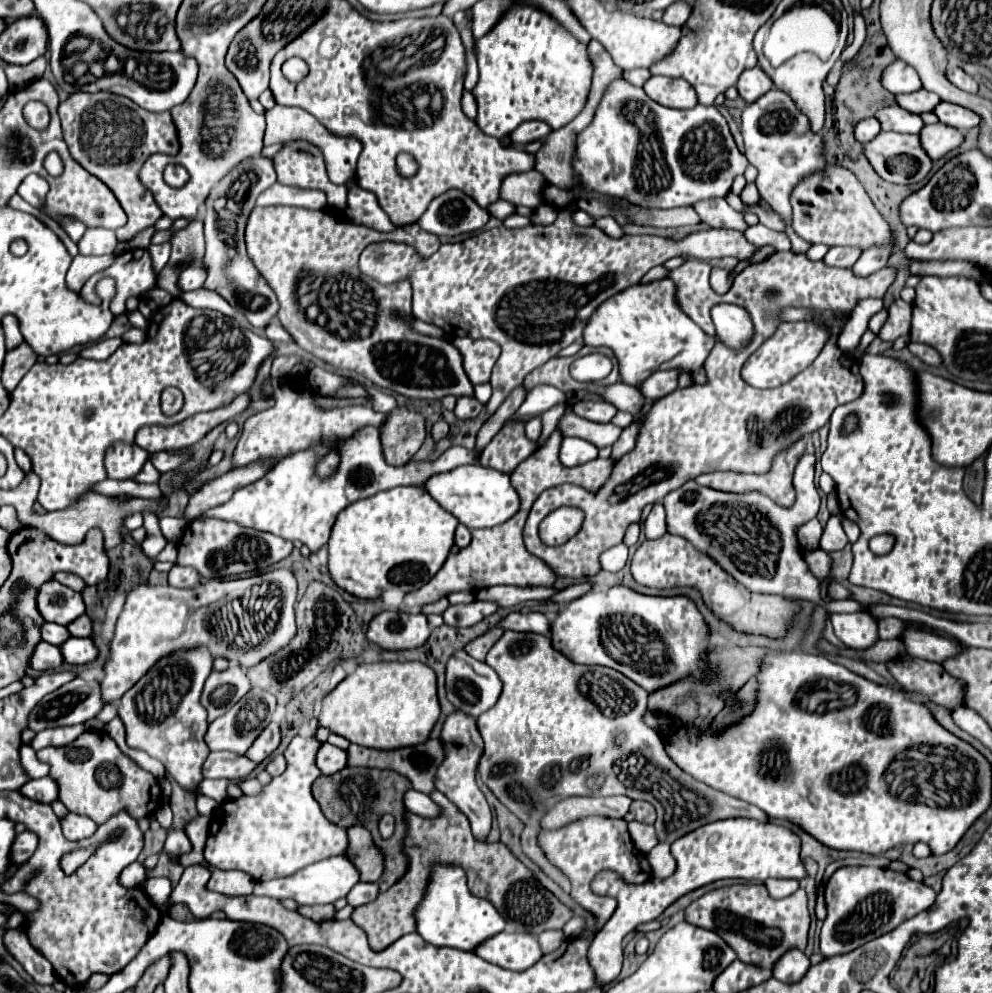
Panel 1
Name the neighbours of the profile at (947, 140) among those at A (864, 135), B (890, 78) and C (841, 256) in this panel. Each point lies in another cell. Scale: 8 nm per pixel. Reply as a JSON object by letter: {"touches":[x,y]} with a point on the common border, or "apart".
{"A":"apart","B":"apart","C":"apart"}

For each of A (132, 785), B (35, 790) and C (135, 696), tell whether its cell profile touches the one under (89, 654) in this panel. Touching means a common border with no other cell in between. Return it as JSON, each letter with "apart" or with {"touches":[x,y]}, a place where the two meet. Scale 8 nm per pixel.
{"A":"apart","B":"apart","C":"apart"}

